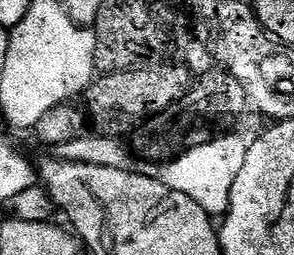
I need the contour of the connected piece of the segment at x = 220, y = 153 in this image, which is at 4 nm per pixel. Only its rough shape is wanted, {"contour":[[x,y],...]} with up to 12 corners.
{"contour":[[258,131],[223,134],[162,164],[159,180],[212,217],[232,189]]}

